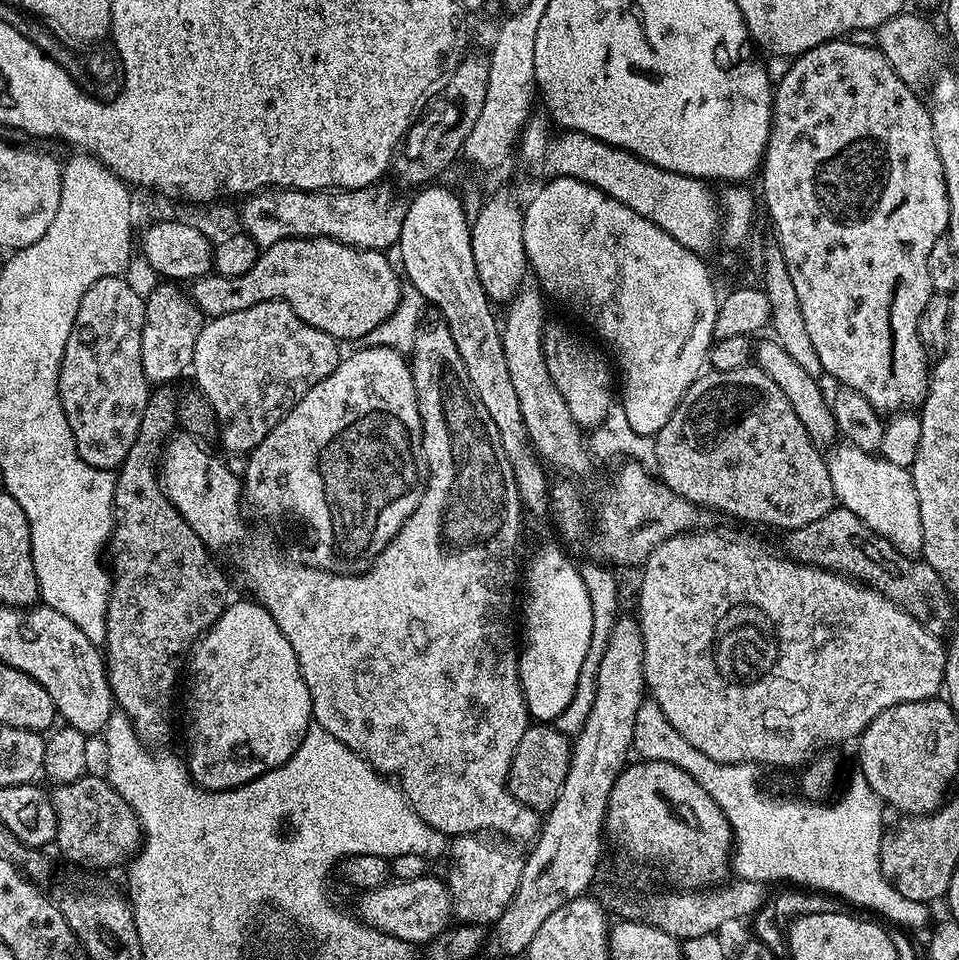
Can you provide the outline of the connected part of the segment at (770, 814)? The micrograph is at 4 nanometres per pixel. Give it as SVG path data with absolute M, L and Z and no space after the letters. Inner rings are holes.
M646 698L642 702L642 706L638 706L638 714L634 722L634 738L632 739L632 747L635 755L640 760L665 760L674 766L678 766L682 770L686 770L690 774L690 778L694 778L694 782L698 782L702 786L702 790L706 790L706 794L710 794L710 798L714 802L718 802L718 806L722 810L722 814L726 814L726 818L732 827L732 843L734 845L730 857L730 868L739 879L742 880L758 880L770 882L770 880L792 880L793 885L807 886L812 890L819 890L825 894L831 894L841 901L849 900L852 904L857 904L860 908L869 908L877 917L885 916L889 920L887 923L892 926L899 926L904 930L913 930L912 928L920 928L928 920L928 904L922 902L914 902L910 898L902 898L902 894L898 894L898 890L894 890L894 886L882 874L882 866L880 865L880 843L886 831L886 823L884 824L885 805L878 798L878 794L874 794L874 790L870 790L870 786L866 782L866 778L859 770L853 771L852 781L844 788L844 793L837 798L833 804L815 804L818 803L812 798L801 798L802 800L791 800L788 796L771 796L768 792L763 792L756 783L760 780L761 769L754 764L723 764L722 762L714 762L714 758L708 758L706 754L702 754L702 750L698 750L698 746L690 746L690 742L686 742L686 738L682 738L682 734L678 734L678 730L674 730L674 726L670 726L670 722L666 718L666 714L662 714L662 710L658 706L658 702L651 698Z

